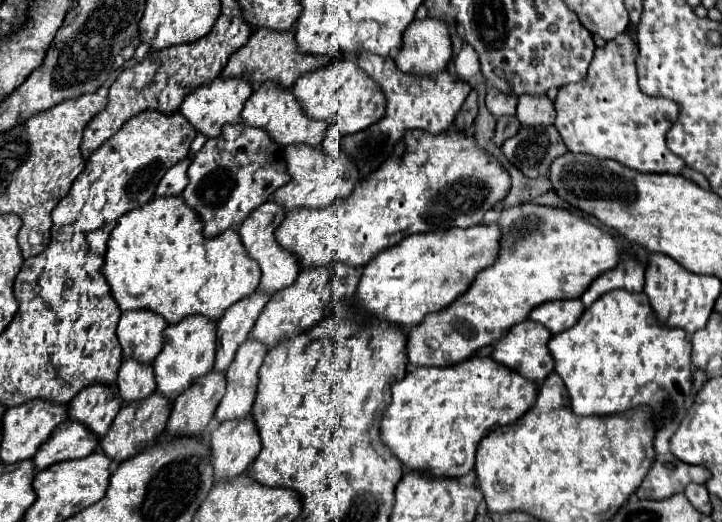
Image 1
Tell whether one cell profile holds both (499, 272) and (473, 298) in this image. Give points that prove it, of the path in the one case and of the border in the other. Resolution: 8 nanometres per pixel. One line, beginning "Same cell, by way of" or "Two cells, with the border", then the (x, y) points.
Same cell, by way of (482, 282)

